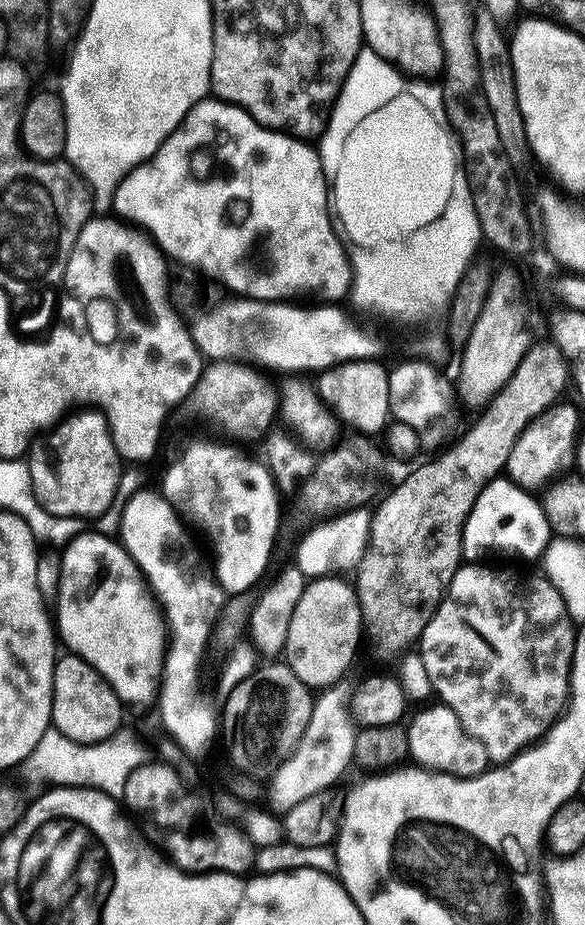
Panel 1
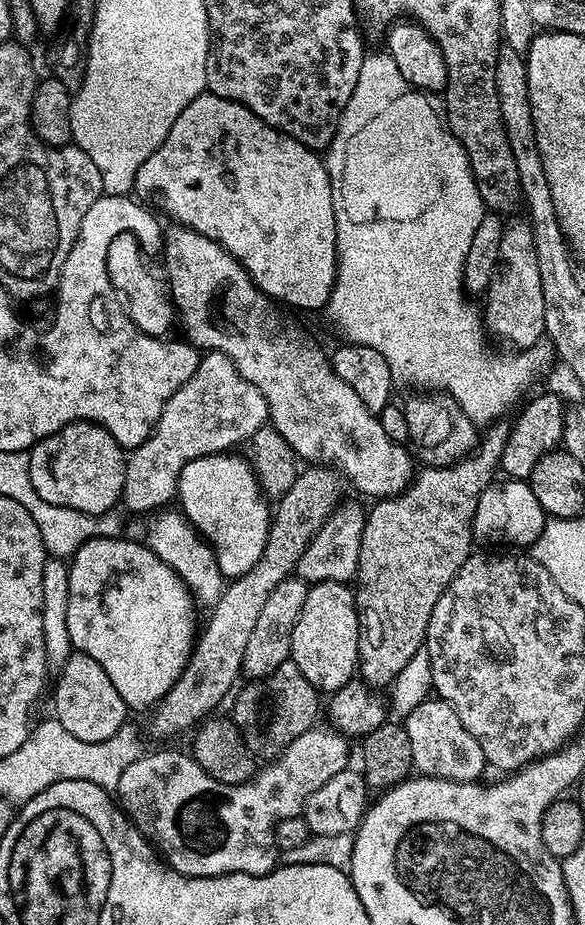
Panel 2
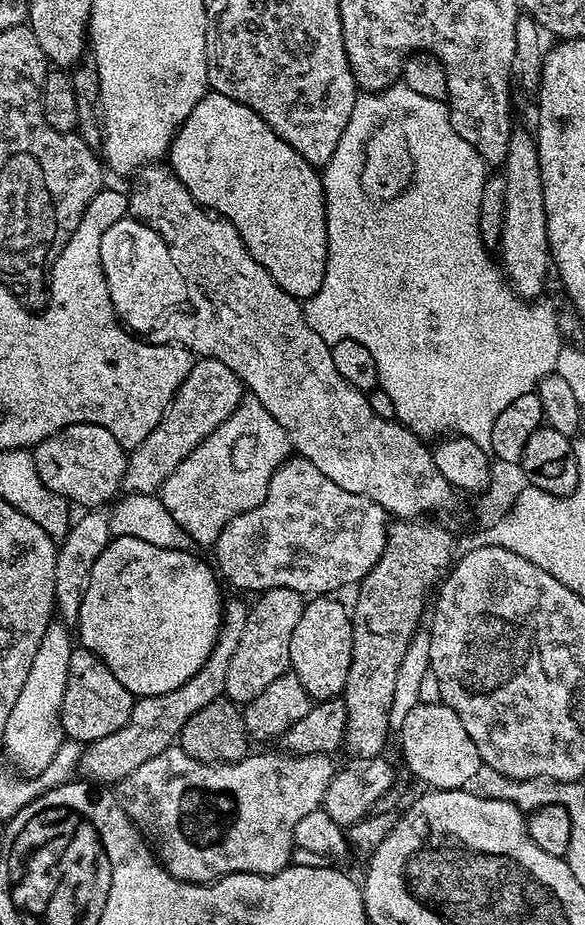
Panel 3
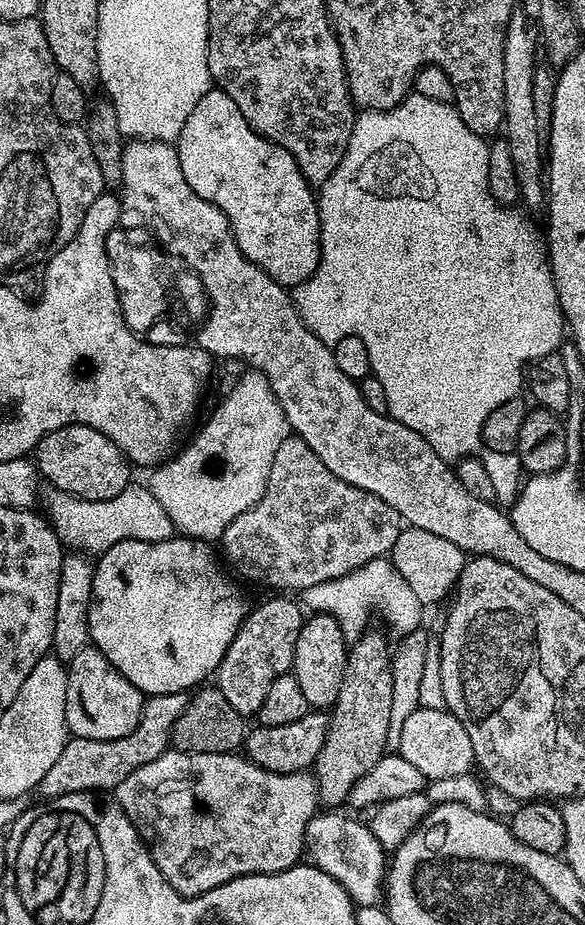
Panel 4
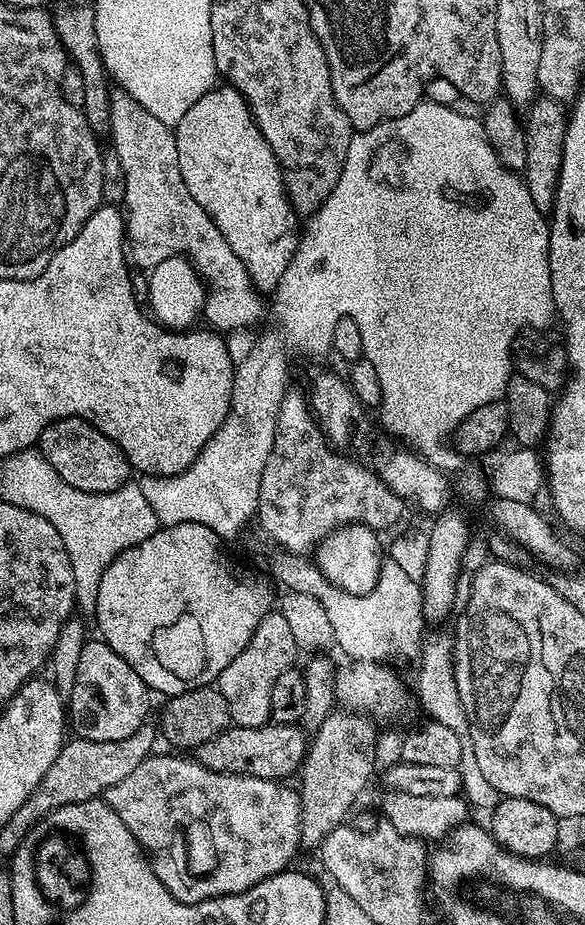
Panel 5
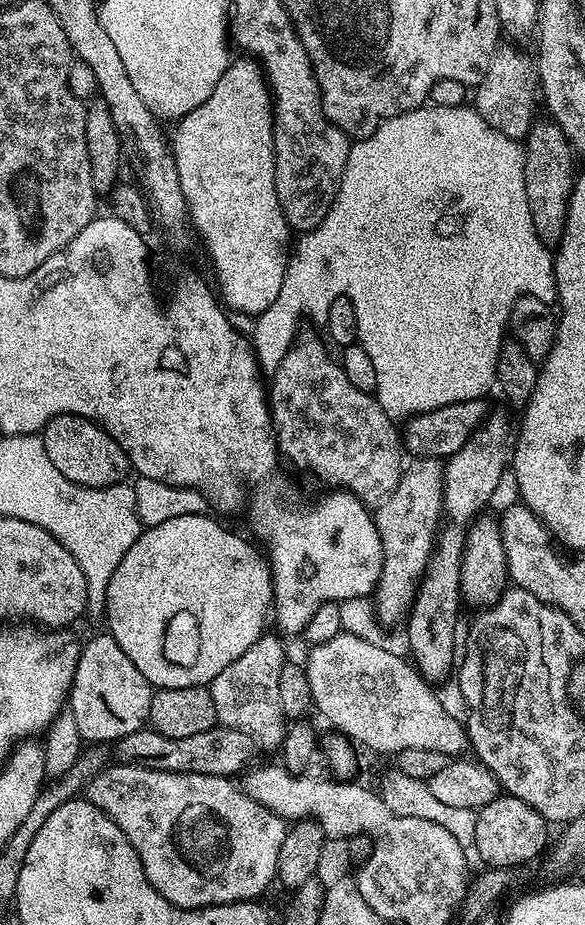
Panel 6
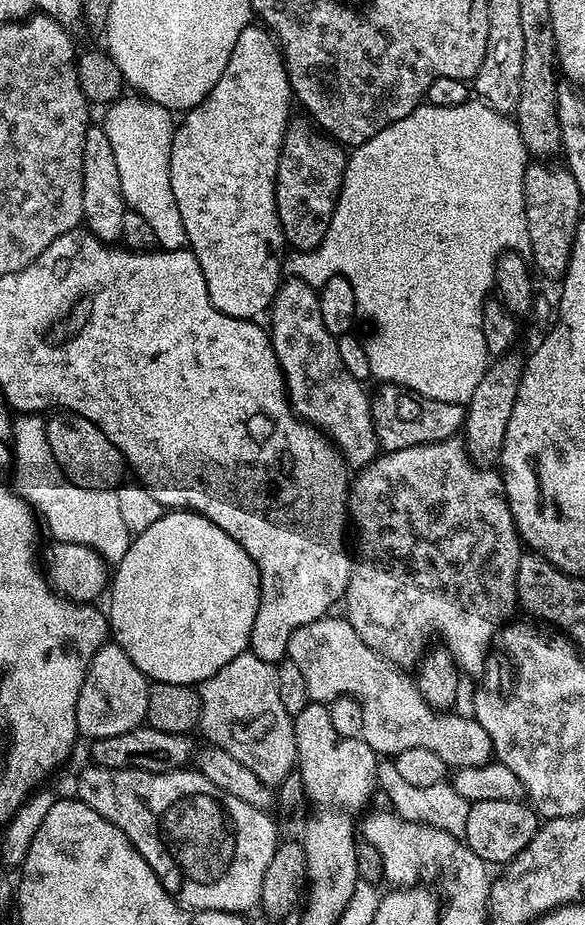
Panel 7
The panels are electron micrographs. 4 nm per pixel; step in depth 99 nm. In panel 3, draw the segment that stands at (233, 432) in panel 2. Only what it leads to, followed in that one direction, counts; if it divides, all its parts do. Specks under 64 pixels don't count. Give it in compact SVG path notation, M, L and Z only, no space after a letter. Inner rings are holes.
M199 357L192 365L190 374L183 380L182 386L168 404L167 410L160 419L158 426L154 428L142 440L138 447L129 451L126 474L123 475L121 489L131 495L153 495L159 491L166 478L170 476L196 448L215 429L228 420L230 414L237 409L244 397L244 387L237 375L225 363L217 359ZM104 506L89 509L69 527L67 535L57 547L54 566L54 592L56 598L55 611L59 621L69 628L75 627L80 621L82 598L90 578L90 570L94 562L111 536L111 511Z

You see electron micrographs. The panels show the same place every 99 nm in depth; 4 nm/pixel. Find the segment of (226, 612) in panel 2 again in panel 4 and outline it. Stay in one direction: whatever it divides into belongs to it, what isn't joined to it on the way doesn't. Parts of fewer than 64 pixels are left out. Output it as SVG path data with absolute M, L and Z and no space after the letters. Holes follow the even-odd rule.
M188 692L148 696L138 726L130 734L113 740L69 739L55 759L54 766L42 778L38 787L39 794L42 794L44 800L53 800L75 792L115 790L127 776L134 774L134 770L138 770L146 762L154 762L154 758L169 751L174 722L178 722L178 714L182 714L189 699Z

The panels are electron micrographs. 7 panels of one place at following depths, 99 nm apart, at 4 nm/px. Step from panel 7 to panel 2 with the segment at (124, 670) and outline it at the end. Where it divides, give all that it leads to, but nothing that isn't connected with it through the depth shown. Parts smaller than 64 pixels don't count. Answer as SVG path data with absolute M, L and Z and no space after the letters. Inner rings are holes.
M73 651L65 664L58 669L56 680L56 712L54 718L62 722L74 738L82 738L82 742L102 742L110 738L120 728L125 727L130 710L126 702L122 702L122 694L114 690L114 682L110 682L106 670L94 662L86 654Z

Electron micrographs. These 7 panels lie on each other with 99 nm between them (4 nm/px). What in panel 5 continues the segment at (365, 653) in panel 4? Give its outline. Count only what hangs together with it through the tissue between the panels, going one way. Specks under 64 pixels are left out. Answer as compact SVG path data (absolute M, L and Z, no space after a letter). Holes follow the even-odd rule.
M333 710L318 726L318 730L311 737L308 745L308 755L305 756L303 764L298 773L298 791L300 794L300 843L305 849L319 849L320 843L333 832L335 828L341 827L349 819L353 811L356 799L360 791L368 784L368 779L374 776L373 762L375 742L378 728L367 715L351 710Z

